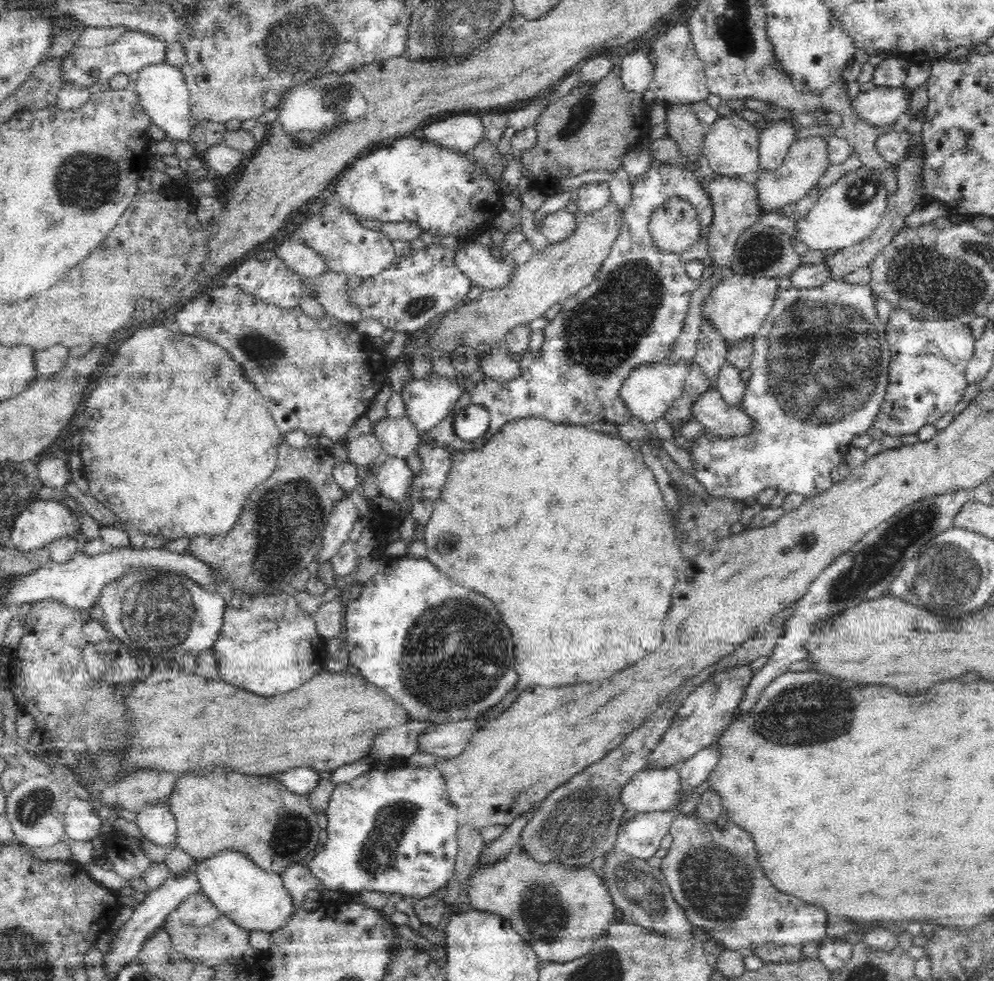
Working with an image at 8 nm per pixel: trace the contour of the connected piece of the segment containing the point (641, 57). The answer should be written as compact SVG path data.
M636 50L622 60L622 82L626 89L643 94L653 81L654 63L646 50Z

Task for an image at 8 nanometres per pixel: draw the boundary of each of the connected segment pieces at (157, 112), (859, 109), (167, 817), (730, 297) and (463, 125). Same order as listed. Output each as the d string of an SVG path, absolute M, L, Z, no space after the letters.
M164 62L164 64L142 68L134 88L151 122L162 128L166 136L174 141L190 140L193 131L192 120L190 120L190 93L184 78L185 74L179 68Z
M874 85L853 98L853 109L864 122L884 126L895 123L906 113L909 103L903 85L894 88Z
M158 800L144 804L136 814L136 823L141 836L147 837L156 845L169 846L176 843L176 816L170 811L168 802Z
M740 273L733 275L732 278L728 277L719 282L701 306L702 316L710 322L710 326L714 327L718 335L722 336L727 348L752 338L760 331L771 312L779 288L779 282L775 278Z
M480 112L462 113L442 122L434 122L422 130L418 129L414 134L438 141L444 147L453 148L458 152L466 152L484 139L486 126Z

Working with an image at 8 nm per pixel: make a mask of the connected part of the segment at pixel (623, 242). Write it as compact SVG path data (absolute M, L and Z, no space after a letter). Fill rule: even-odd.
M654 160L650 168L642 176L638 176L632 186L631 200L625 206L624 226L620 230L620 236L614 242L610 256L603 261L602 267L591 281L591 285L582 288L580 292L568 297L562 303L560 312L543 330L545 339L538 352L538 358L534 359L533 363L523 369L522 374L512 381L497 381L492 377L485 376L477 384L471 383L468 392L454 406L453 414L446 416L441 423L438 423L438 426L428 432L419 433L416 453L421 458L422 464L420 471L411 482L410 494L406 496L408 500L400 500L398 510L394 510L392 513L382 512L382 510L372 511L375 515L373 531L377 540L377 550L384 553L389 544L400 540L400 524L406 516L411 516L414 504L421 503L422 500L433 503L440 498L446 477L451 469L452 454L456 450L482 448L490 440L490 437L498 434L502 427L510 421L526 417L542 417L555 423L571 425L596 424L600 420L614 425L620 424L620 426L628 424L632 414L621 396L625 380L635 368L660 362L672 354L672 348L684 330L684 320L686 320L691 296L703 281L712 278L712 268L715 263L709 254L708 246L708 234L712 230L712 220L714 220L713 202L704 182L696 179L694 171L682 165L662 164ZM672 195L686 197L690 203L694 204L700 217L700 225L702 225L698 244L694 244L691 250L682 255L658 251L649 233L650 215L655 208L664 204L666 199ZM696 260L704 265L704 272L702 278L692 280L685 268L687 264ZM472 404L483 406L489 412L489 427L480 438L467 441L455 433L454 420L457 411L464 410L466 406Z

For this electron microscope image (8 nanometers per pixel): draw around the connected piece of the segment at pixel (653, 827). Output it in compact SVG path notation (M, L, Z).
M637 812L618 831L615 846L626 854L644 860L652 858L664 836L669 833L669 824L676 812Z

